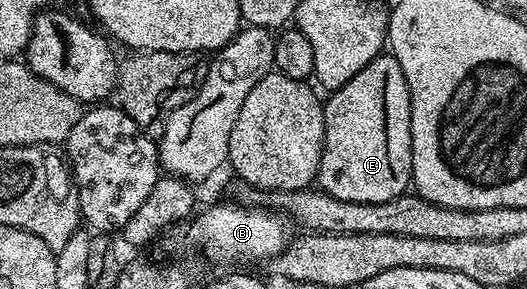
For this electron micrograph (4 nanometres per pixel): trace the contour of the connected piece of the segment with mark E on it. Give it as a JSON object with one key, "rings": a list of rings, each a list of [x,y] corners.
{"rings":[[[381,55],[374,58],[370,64],[362,67],[362,71],[358,71],[358,75],[354,75],[354,79],[350,79],[350,83],[346,83],[341,89],[331,90],[329,97],[332,98],[323,102],[324,150],[322,151],[318,174],[319,188],[323,189],[325,193],[334,195],[334,199],[342,199],[346,203],[386,203],[395,197],[405,196],[412,184],[412,132],[410,131],[412,100],[406,83],[406,75],[402,75],[402,67],[398,63],[398,59],[391,55]]]}

